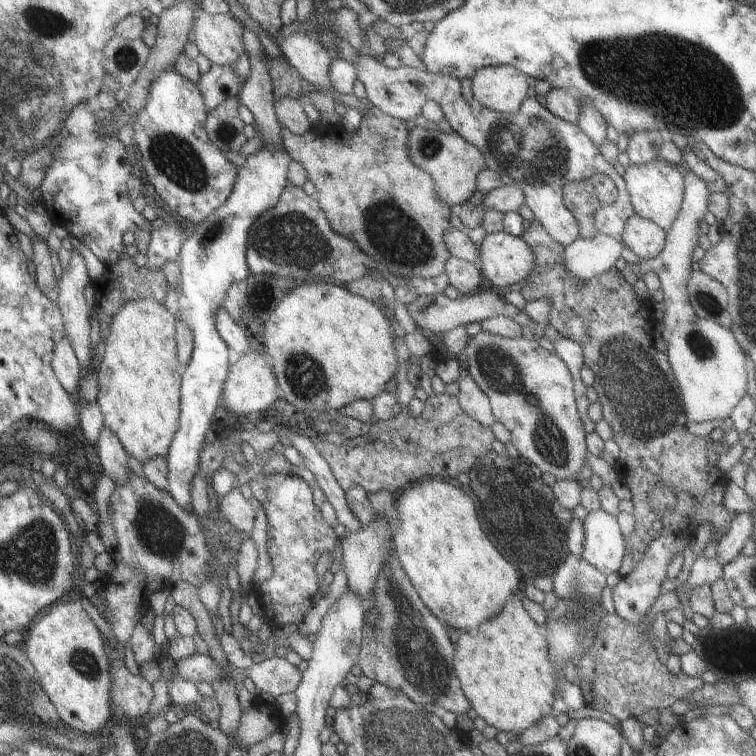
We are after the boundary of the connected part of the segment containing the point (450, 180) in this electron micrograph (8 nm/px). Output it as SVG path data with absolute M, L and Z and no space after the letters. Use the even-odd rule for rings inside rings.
M417 125L411 130L409 150L412 162L435 178L439 197L450 208L457 204L463 205L474 194L478 176L486 168L486 158L482 151L458 133L446 134Z

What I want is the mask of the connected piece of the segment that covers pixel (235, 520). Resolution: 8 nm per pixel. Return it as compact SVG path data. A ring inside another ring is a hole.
M232 489L231 492L220 499L223 518L230 521L241 531L251 533L256 524L256 510L260 504L256 499L246 498L240 489Z

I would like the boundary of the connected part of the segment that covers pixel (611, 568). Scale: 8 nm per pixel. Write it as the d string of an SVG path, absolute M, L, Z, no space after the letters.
M602 508L589 511L583 520L585 541L582 558L605 575L619 574L626 551L627 538L620 530L617 517Z

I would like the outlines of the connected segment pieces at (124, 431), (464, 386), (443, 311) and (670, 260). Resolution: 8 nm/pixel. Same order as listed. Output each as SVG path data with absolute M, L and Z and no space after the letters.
M135 299L118 310L111 335L108 337L107 350L99 371L99 393L97 403L104 413L110 427L131 456L143 464L158 458L168 457L172 443L181 429L180 417L183 414L183 373L179 370L182 363L179 357L179 323L177 316L156 299Z
M470 375L464 376L458 382L458 386L457 398L466 414L487 427L491 427L497 422L496 417L492 414L488 396Z
M482 288L469 295L459 295L456 300L452 300L446 295L420 295L409 307L418 326L429 334L443 335L444 332L448 332L448 330L457 326L470 322L482 322L494 315L511 318L521 327L528 326L531 328L534 326L533 320L523 310L504 300L502 296L492 294L491 291Z
M691 170L683 176L684 192L680 212L666 231L664 248L652 259L640 259L644 274L656 272L664 292L664 324L661 338L666 342L666 356L674 373L688 421L722 421L730 416L734 407L747 393L748 373L746 356L733 332L698 316L689 301L687 282L691 275L692 253L699 246L699 230L708 211L706 182Z

